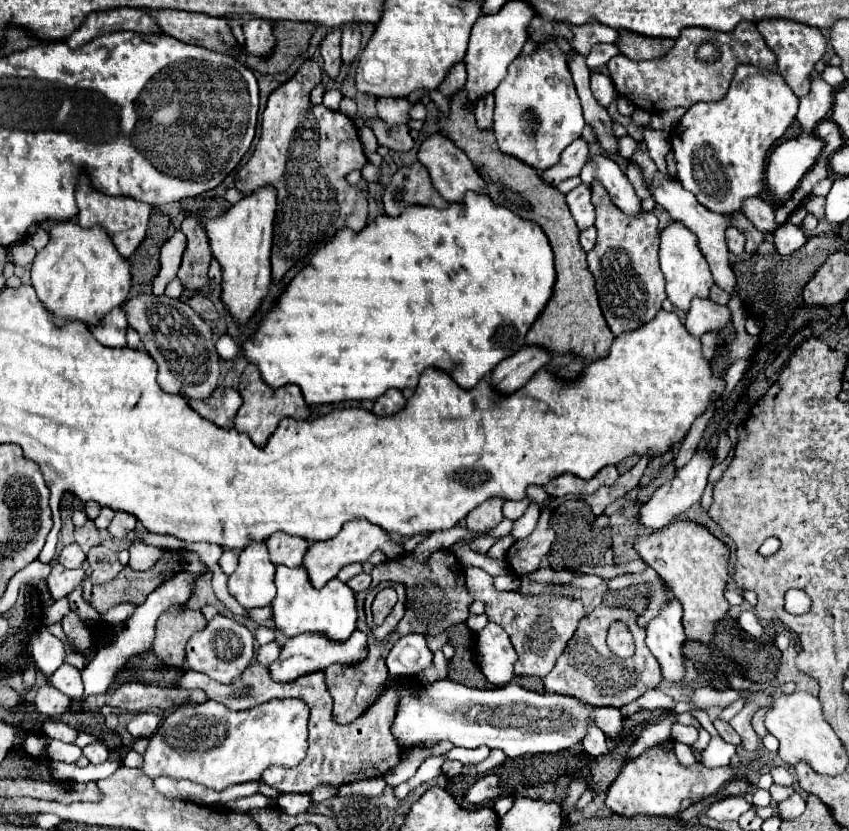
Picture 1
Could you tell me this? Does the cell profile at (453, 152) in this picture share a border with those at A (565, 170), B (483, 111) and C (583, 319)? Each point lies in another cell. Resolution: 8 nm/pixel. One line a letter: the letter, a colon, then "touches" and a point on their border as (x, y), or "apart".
A: apart
B: apart
C: touches (467, 158)

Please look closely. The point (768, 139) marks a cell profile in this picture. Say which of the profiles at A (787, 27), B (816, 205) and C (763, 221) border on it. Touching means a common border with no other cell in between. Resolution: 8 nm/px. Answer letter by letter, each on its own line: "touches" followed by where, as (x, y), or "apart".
A: touches (787, 84)
B: apart
C: touches (747, 199)

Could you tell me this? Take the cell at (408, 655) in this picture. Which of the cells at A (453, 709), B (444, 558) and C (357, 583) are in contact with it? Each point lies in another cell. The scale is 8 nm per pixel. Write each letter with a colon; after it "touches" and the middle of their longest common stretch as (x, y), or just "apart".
A: touches (399, 676)
B: touches (402, 636)
C: apart

